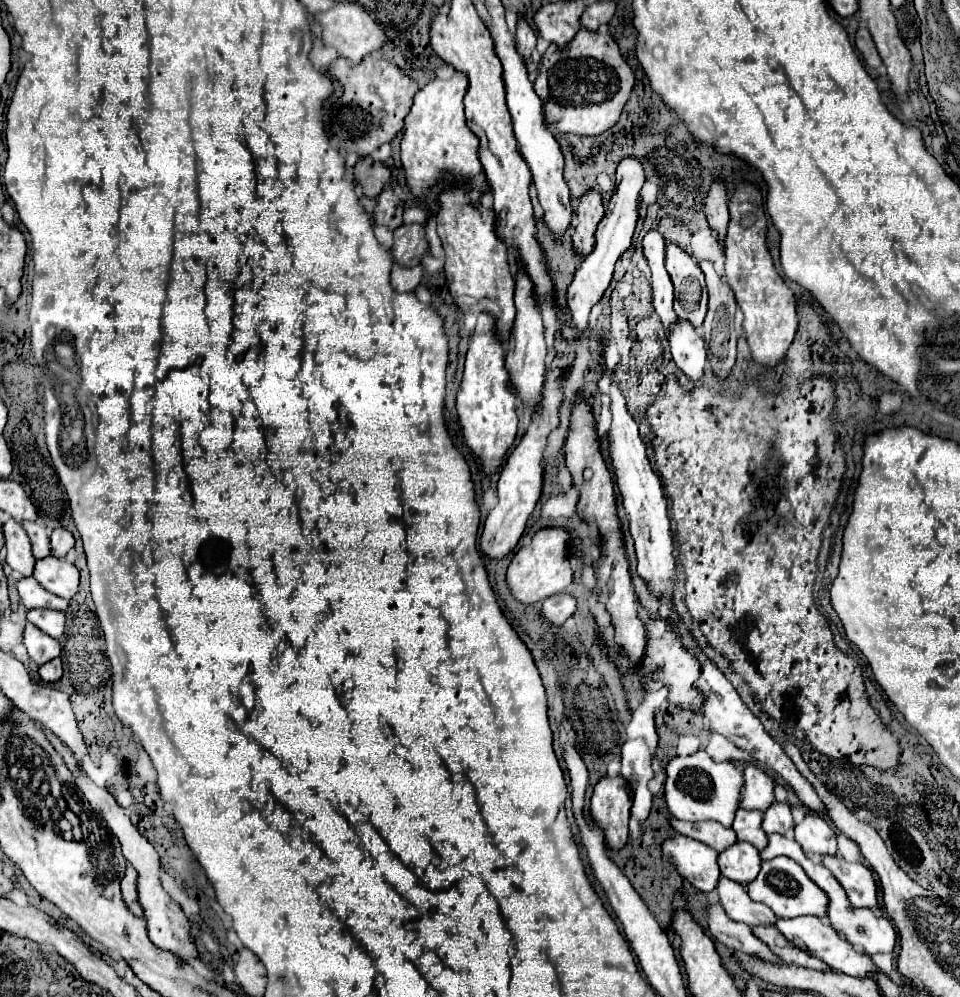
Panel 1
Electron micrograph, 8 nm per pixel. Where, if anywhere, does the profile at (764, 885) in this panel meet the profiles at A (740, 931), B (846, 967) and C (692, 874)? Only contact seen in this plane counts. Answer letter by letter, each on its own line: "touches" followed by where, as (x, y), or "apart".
A: apart
B: touches (801, 915)
C: apart

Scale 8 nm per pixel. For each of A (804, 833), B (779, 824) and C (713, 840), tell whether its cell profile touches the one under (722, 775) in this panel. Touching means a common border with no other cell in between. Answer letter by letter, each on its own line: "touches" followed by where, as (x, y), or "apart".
A: apart
B: apart
C: touches (700, 821)

